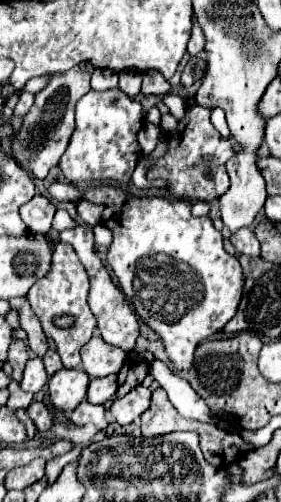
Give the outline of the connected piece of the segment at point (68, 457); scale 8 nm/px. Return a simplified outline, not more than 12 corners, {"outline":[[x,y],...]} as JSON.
{"outline":[[82,447],[47,461],[48,485],[54,483],[70,461],[80,457]]}

